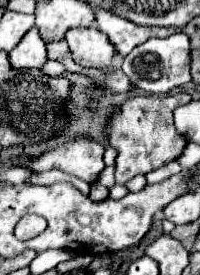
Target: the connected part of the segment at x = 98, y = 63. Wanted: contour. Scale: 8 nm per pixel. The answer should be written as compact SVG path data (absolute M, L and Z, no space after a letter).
M74 28L66 32L70 52L76 64L84 68L110 70L112 58L118 54L112 42L98 28Z

